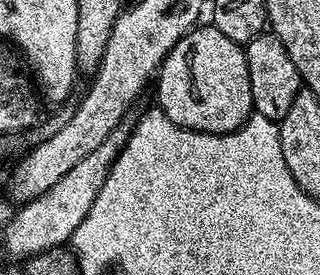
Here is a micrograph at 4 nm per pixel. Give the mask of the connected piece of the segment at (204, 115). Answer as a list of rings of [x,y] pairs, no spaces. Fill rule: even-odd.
[[[200,27],[185,34],[161,64],[155,81],[156,96],[160,99],[158,108],[179,128],[221,136],[236,132],[253,115],[250,70],[241,45],[226,38],[222,30]]]

